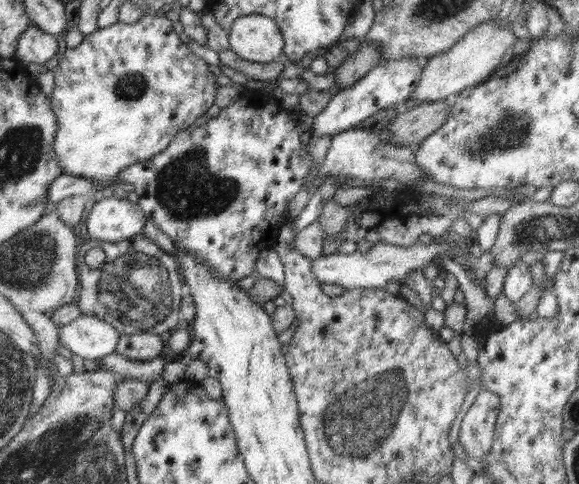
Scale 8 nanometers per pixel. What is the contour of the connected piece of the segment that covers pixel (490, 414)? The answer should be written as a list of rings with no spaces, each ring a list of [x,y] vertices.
[[[481,390],[461,421],[459,443],[476,461],[483,461],[484,455],[491,449],[499,412],[499,396],[491,391]]]

